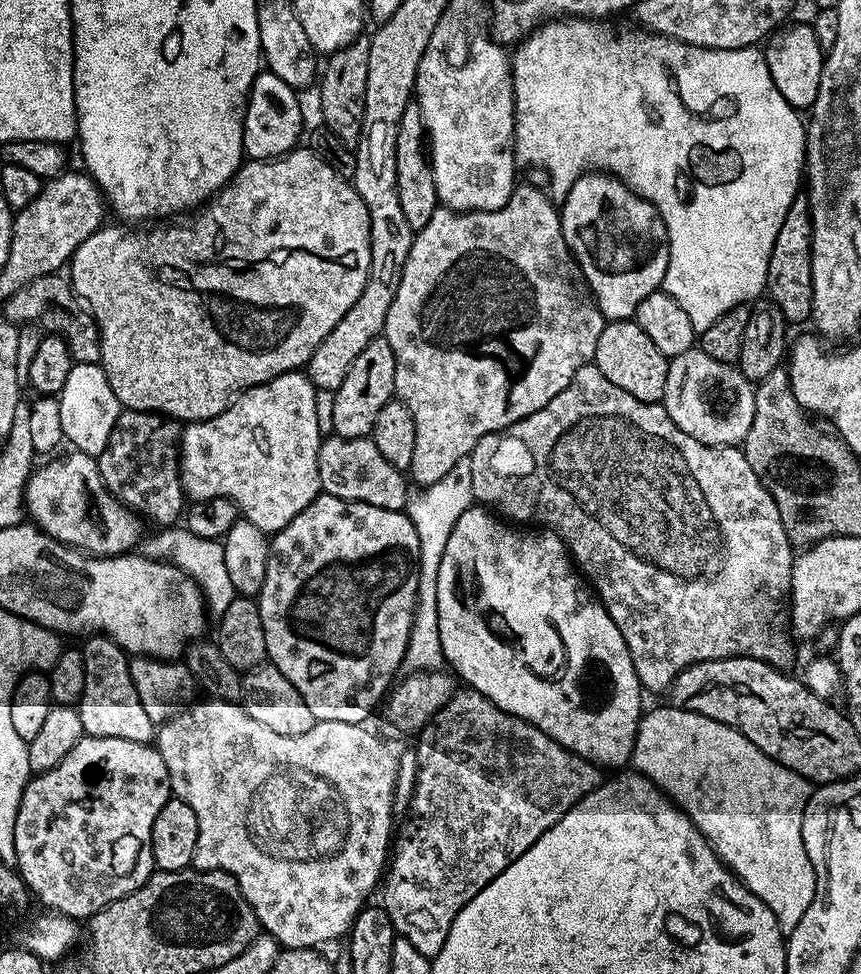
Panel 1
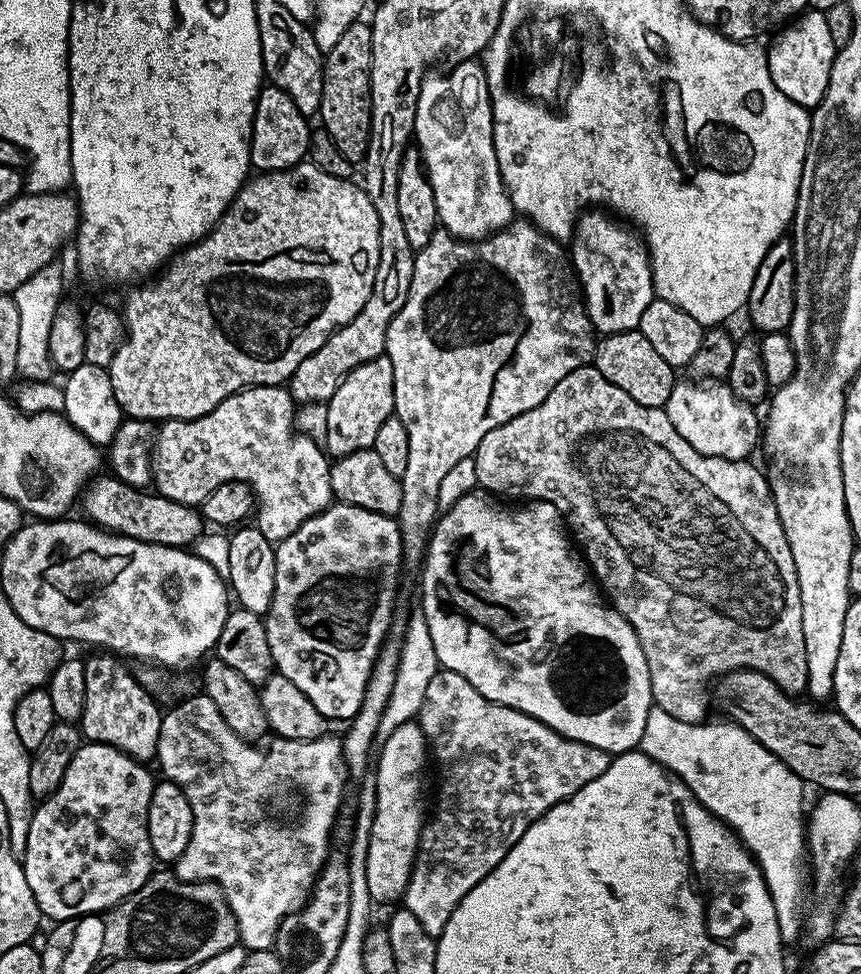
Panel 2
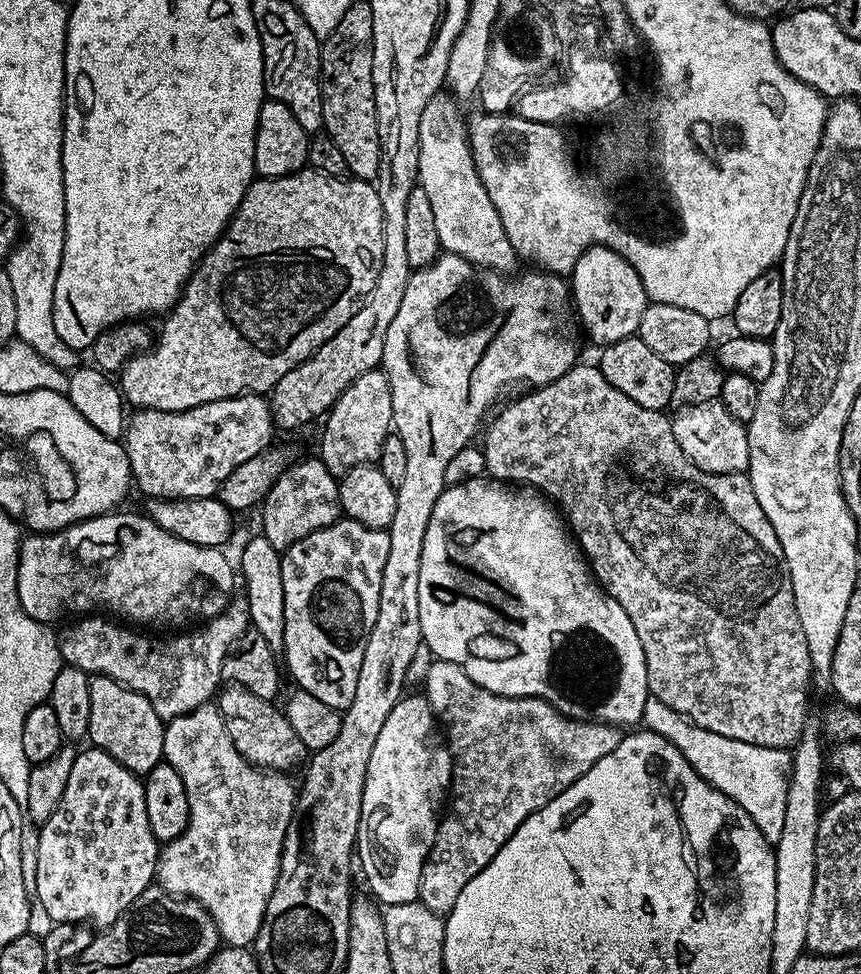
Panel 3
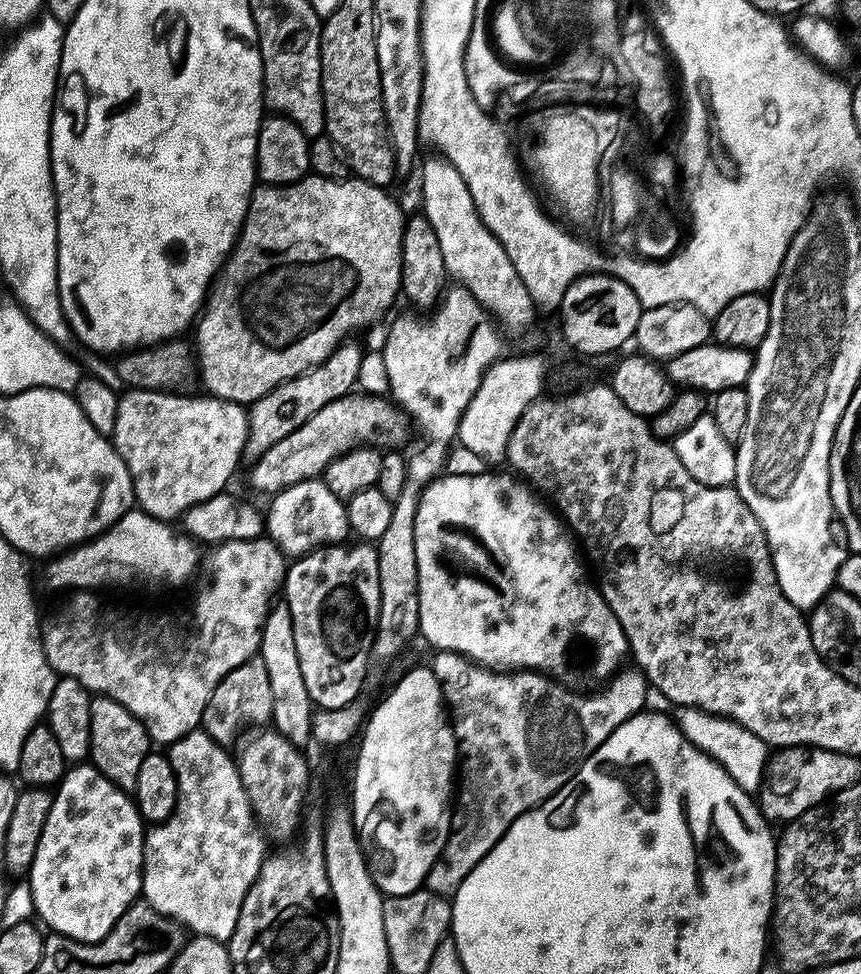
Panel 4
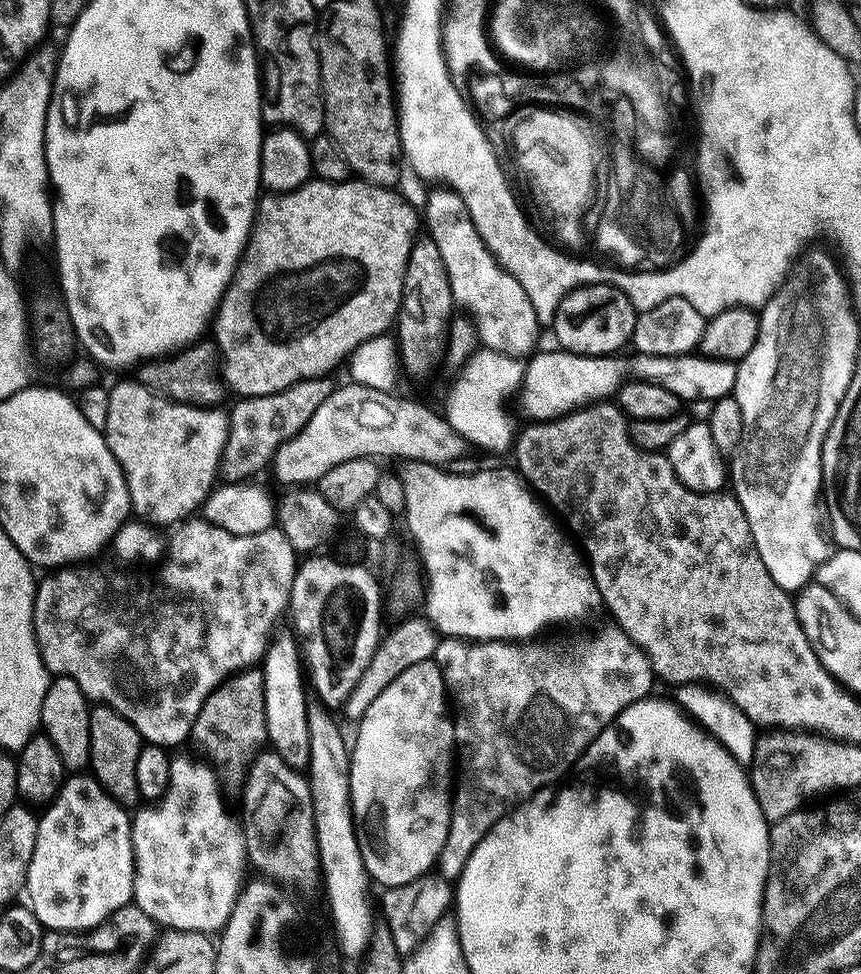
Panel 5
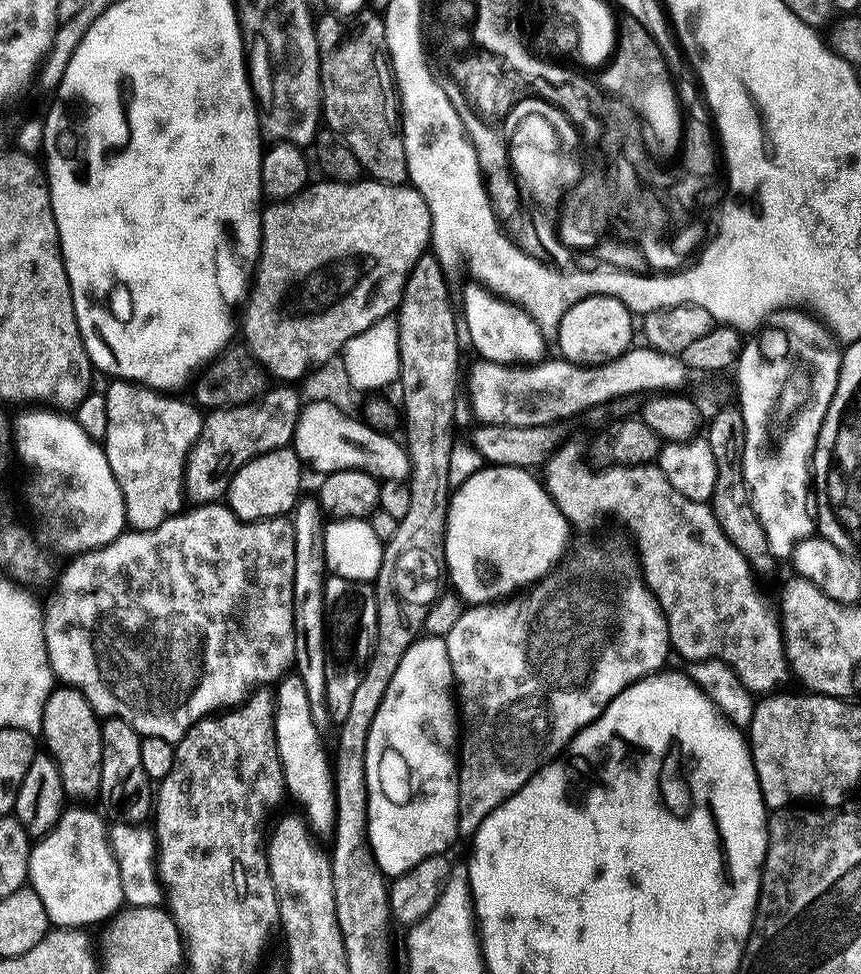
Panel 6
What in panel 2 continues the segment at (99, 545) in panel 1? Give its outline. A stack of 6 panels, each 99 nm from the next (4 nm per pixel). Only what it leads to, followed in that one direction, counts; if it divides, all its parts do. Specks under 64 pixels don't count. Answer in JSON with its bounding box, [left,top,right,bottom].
[82,474,206,548]

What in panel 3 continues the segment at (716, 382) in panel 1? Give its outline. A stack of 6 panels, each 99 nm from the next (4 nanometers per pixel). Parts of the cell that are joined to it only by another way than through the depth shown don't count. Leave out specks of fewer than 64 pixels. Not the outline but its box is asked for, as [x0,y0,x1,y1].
[671,400,748,474]

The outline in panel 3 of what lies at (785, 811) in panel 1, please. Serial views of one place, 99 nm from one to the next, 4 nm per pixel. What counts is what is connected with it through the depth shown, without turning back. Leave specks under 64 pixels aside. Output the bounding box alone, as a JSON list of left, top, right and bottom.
[642,698,792,842]

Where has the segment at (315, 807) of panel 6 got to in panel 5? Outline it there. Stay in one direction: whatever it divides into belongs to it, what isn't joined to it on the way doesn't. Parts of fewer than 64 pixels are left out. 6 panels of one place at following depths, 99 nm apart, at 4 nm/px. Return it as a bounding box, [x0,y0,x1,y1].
[262,635,308,770]

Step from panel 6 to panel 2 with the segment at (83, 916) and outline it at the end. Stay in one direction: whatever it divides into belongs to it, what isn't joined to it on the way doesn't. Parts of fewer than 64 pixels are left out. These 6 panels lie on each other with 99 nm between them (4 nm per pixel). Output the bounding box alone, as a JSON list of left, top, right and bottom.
[22,742,157,922]

